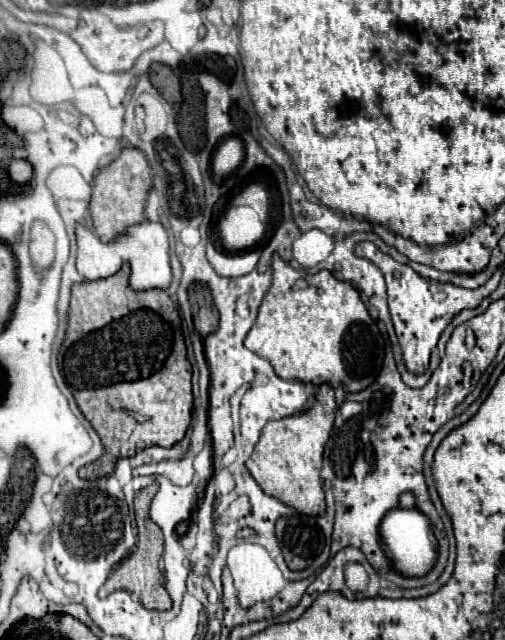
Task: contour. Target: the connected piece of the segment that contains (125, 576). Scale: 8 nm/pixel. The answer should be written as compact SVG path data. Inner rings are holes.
M153 482L135 496L135 520L137 520L137 528L139 528L137 546L135 546L135 552L129 556L129 560L121 562L121 566L115 568L111 572L111 576L107 578L107 582L101 586L101 590L99 590L101 598L105 598L107 594L111 594L115 590L127 590L127 592L137 594L141 598L141 604L147 610L169 610L171 608L171 598L163 588L163 574L159 568L159 562L163 556L163 534L157 528L157 524L153 524L149 518L149 504L151 504L153 496L157 494L157 488L159 488L159 484Z

